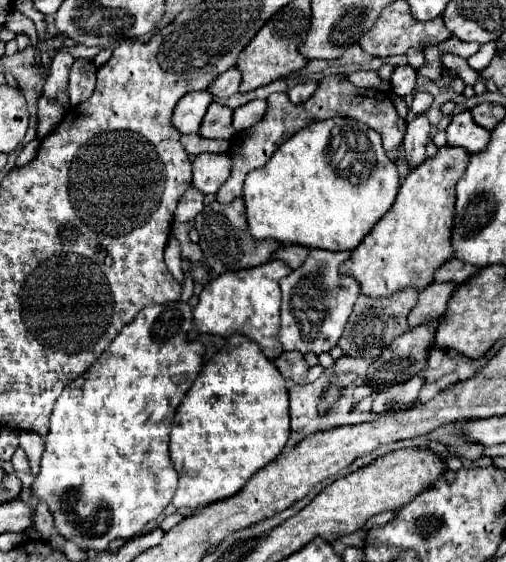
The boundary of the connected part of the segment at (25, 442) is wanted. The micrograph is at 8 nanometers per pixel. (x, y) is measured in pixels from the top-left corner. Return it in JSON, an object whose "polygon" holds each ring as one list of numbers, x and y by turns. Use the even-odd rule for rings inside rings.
{"polygon":[[20,432,20,448,24,448,28,462,30,462,30,472,38,474,40,470,40,458,44,452,44,442,40,434,36,432]]}

